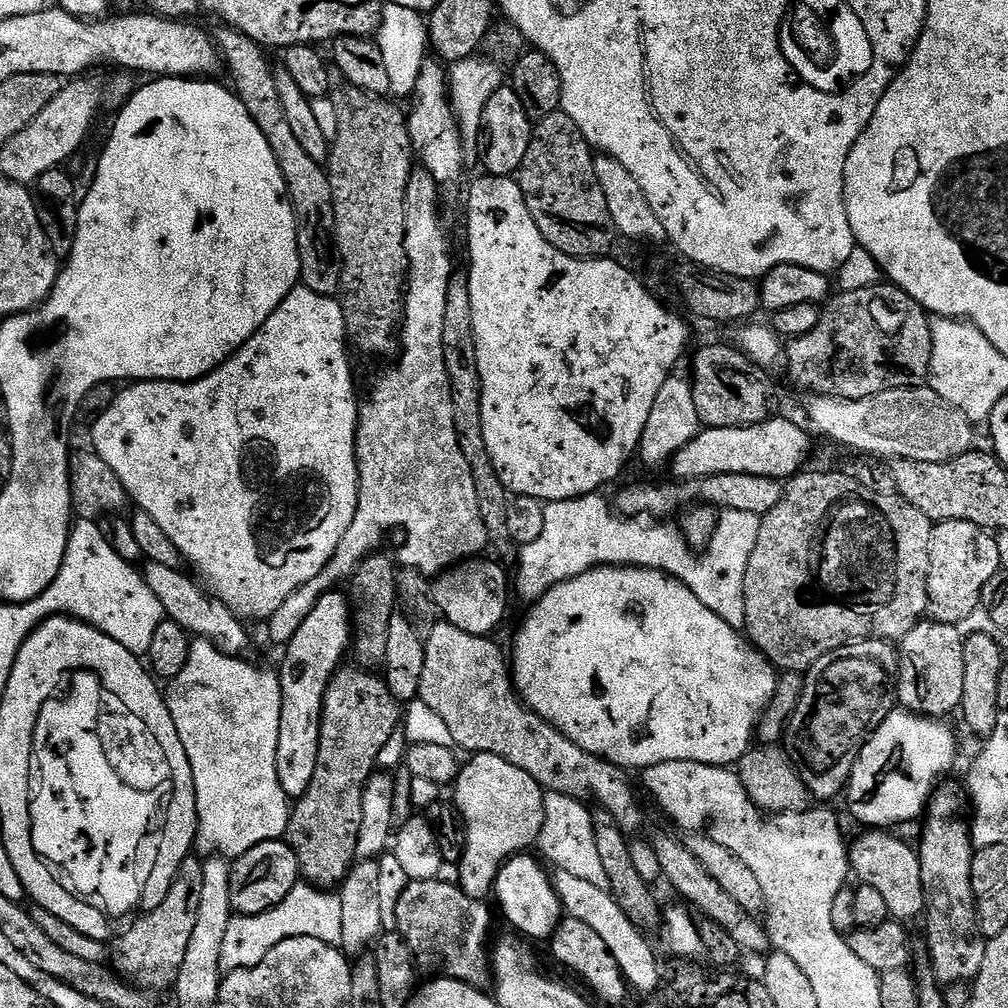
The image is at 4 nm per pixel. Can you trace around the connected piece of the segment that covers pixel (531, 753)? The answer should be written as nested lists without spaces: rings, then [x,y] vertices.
[[[437,622],[424,640],[425,665],[418,699],[446,722],[446,730],[450,730],[457,749],[506,758],[510,766],[526,770],[548,792],[572,796],[581,802],[588,802],[593,796],[603,811],[614,814],[614,820],[626,834],[636,834],[632,832],[643,826],[644,812],[632,789],[628,777],[631,775],[618,765],[582,750],[533,712],[520,699],[506,652],[492,640],[468,634],[447,622]]]

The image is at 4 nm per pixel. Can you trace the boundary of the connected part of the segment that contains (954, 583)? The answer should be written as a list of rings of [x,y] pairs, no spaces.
[[[941,520],[933,523],[930,534],[930,566],[928,567],[928,611],[931,619],[943,624],[958,624],[981,607],[986,582],[1001,571],[998,558],[998,542],[989,529],[980,528],[974,522]]]

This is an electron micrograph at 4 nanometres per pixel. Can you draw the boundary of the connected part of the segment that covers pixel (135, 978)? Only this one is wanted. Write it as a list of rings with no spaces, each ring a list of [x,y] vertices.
[[[190,854],[182,866],[178,866],[178,874],[174,874],[174,882],[163,902],[154,910],[137,915],[137,920],[117,938],[116,948],[114,944],[110,952],[111,967],[140,988],[171,989],[178,978],[178,970],[182,970],[182,961],[186,959],[201,899],[202,860],[199,855]]]

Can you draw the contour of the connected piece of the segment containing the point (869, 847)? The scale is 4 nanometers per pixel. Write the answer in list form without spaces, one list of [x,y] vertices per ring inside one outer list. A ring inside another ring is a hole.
[[[864,830],[856,841],[851,841],[848,850],[848,862],[857,881],[866,886],[874,886],[874,890],[882,893],[886,901],[888,915],[896,922],[909,922],[925,915],[926,901],[924,883],[922,882],[922,866],[920,854],[904,840],[892,836],[888,830]]]

